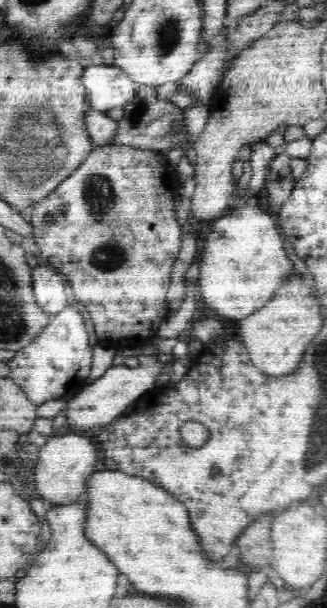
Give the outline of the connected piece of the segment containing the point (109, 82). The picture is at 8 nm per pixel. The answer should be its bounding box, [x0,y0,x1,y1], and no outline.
[83,63,139,112]

